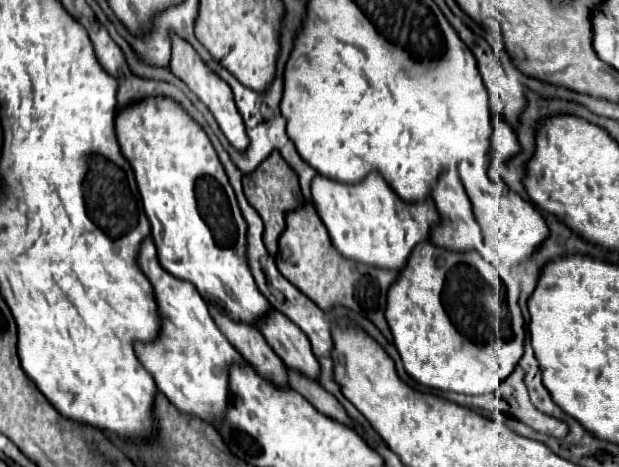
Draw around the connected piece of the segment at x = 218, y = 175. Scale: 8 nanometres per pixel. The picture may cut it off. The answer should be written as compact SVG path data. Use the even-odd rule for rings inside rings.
M146 97L140 103L124 107L116 115L116 133L124 157L130 161L146 217L152 225L152 239L158 249L160 265L174 277L194 283L200 295L220 307L236 321L256 323L260 315L270 311L270 303L258 291L246 263L246 221L240 213L236 195L228 183L224 167L204 133L204 129L170 97Z

